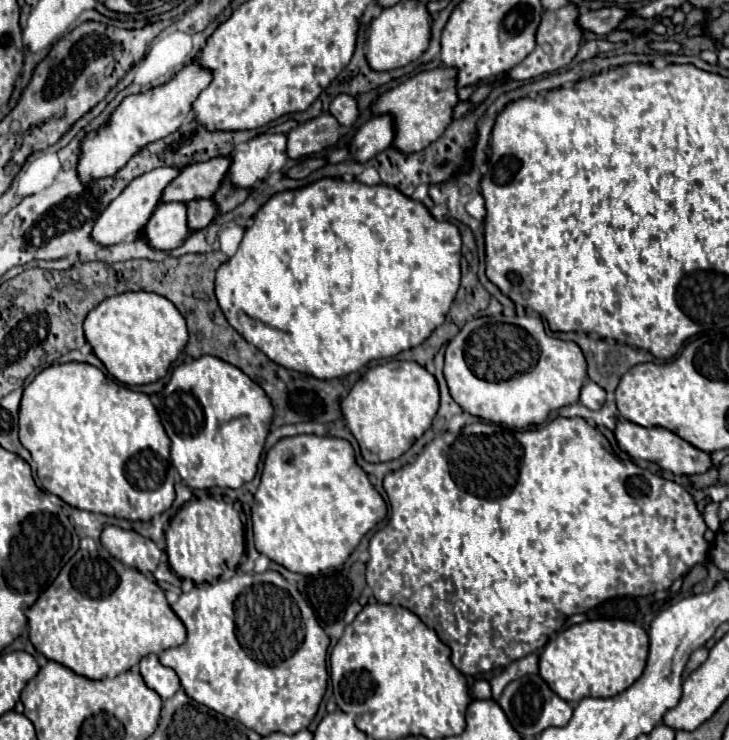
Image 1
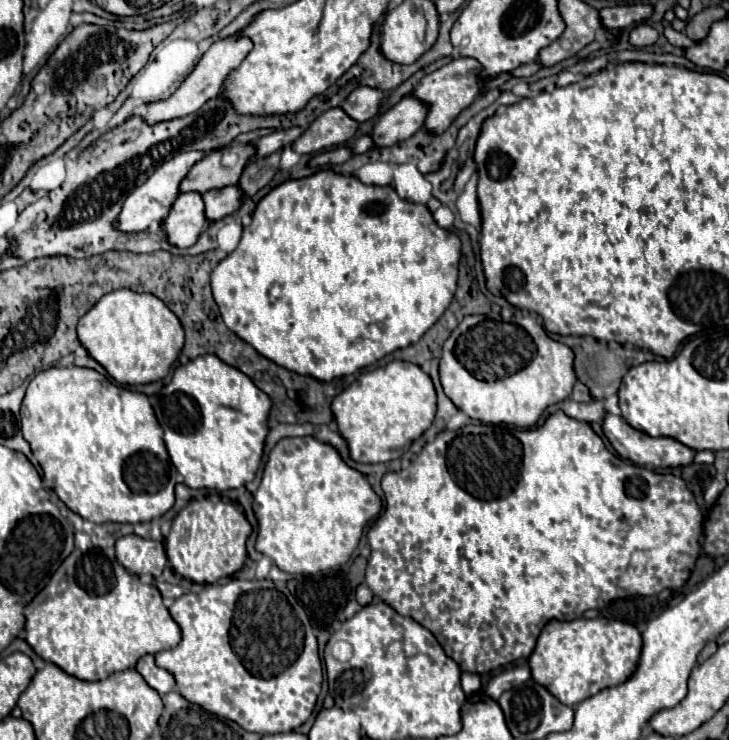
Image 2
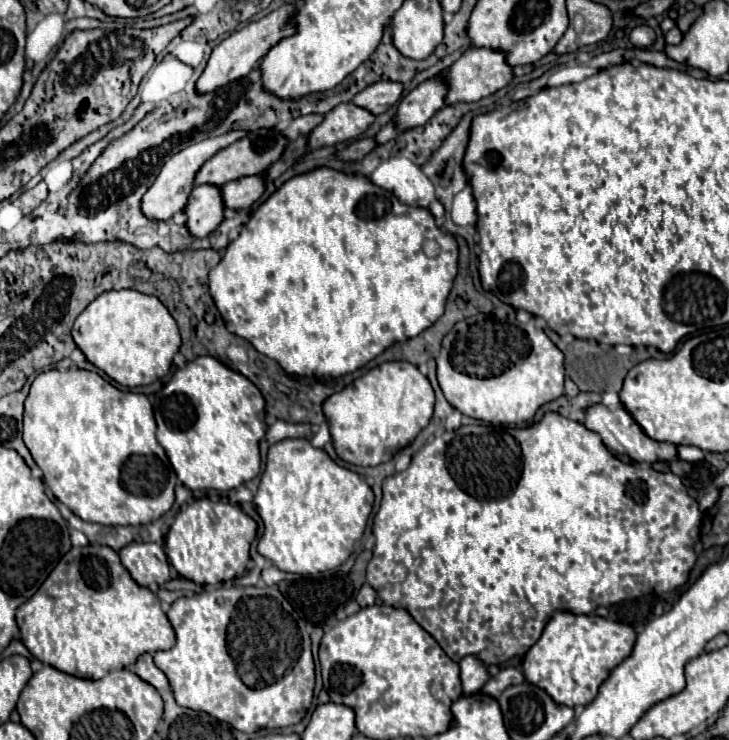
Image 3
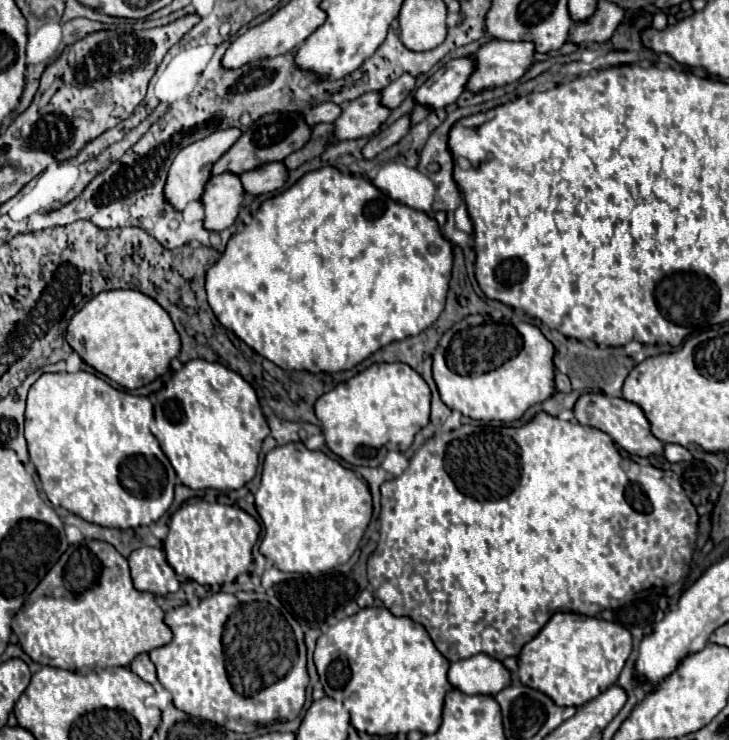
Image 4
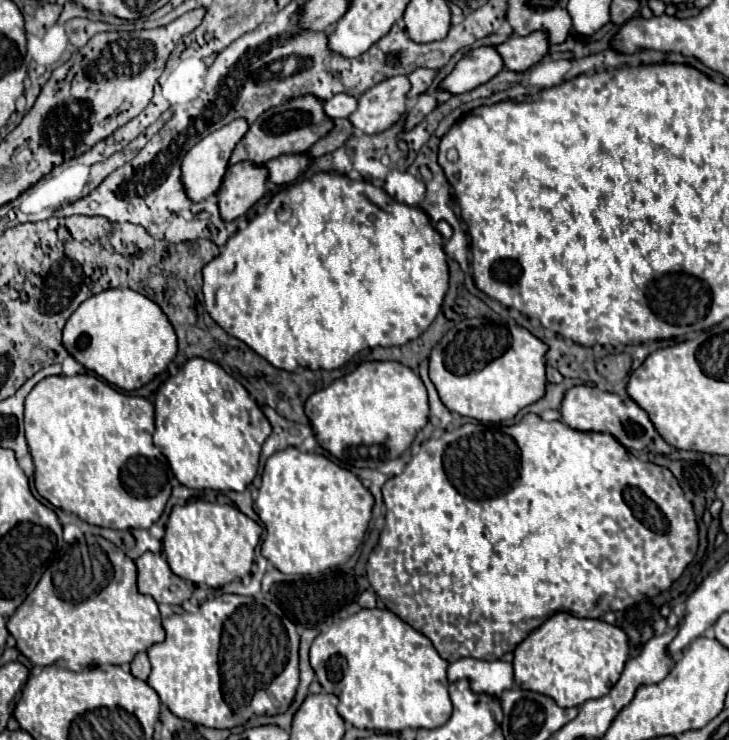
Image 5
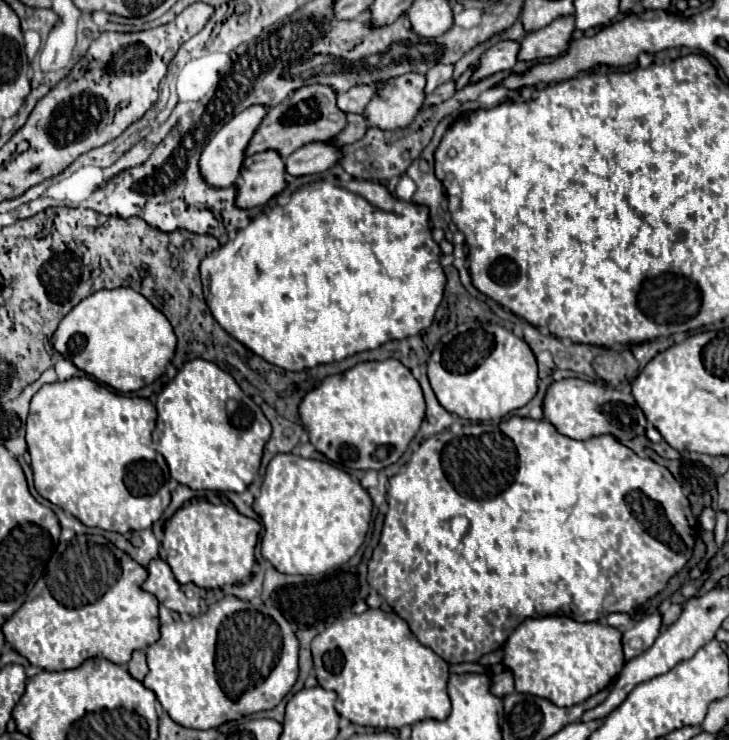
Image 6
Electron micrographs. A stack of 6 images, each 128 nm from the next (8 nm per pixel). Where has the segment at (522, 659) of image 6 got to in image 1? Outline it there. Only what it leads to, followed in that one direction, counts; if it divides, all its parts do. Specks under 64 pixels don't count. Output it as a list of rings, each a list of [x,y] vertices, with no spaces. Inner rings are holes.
[[[588,620],[560,632],[540,654],[540,676],[568,702],[586,696],[610,698],[630,688],[642,674],[648,658],[648,634],[630,620]]]

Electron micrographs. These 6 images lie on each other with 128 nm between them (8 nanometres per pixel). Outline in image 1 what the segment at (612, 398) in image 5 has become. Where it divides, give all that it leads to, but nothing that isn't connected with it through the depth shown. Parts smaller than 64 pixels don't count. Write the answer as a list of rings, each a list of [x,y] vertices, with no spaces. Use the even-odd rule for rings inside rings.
[[[618,422],[616,426],[616,440],[619,447],[630,454],[634,460],[648,460],[658,464],[664,470],[670,470],[672,474],[678,476],[692,476],[692,474],[704,474],[706,470],[710,470],[712,464],[712,456],[708,452],[702,452],[698,448],[694,448],[692,444],[688,444],[686,440],[682,440],[680,436],[676,436],[674,432],[666,430],[666,428],[644,428],[632,422]]]

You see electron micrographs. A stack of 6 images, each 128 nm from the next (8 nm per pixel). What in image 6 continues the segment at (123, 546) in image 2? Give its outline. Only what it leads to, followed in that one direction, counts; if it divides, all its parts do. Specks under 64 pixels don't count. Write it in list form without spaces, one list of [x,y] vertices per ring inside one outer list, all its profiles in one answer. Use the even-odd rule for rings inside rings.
[[[156,558],[152,564],[148,564],[148,578],[140,588],[154,594],[160,604],[178,614],[200,614],[199,588],[192,583],[180,584],[174,578],[168,562],[162,558]]]

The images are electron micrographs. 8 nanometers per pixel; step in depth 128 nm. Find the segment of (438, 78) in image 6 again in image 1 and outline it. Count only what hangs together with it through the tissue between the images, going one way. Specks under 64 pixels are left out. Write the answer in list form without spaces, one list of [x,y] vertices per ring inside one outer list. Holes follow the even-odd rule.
[[[338,94],[332,102],[330,102],[330,114],[338,120],[340,126],[350,128],[356,118],[358,118],[358,108],[356,108],[356,100],[348,94]]]

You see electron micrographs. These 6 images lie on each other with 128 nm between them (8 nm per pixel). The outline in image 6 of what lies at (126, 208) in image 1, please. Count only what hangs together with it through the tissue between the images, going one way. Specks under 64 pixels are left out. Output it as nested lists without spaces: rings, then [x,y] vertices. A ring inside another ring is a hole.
[[[250,106],[238,116],[234,116],[228,124],[220,128],[220,132],[206,144],[204,152],[200,154],[200,176],[204,176],[204,182],[212,188],[228,188],[234,186],[240,176],[240,164],[244,160],[244,150],[256,132],[258,124],[262,122],[264,114],[268,112],[266,106]]]

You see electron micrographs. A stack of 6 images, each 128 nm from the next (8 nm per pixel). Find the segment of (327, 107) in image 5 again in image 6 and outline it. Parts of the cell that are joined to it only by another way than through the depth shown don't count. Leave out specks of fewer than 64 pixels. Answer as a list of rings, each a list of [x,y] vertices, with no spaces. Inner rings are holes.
[[[362,84],[362,86],[350,88],[348,92],[342,92],[342,96],[336,96],[336,106],[338,106],[344,114],[348,114],[348,112],[362,114],[372,96],[374,96],[374,88]]]

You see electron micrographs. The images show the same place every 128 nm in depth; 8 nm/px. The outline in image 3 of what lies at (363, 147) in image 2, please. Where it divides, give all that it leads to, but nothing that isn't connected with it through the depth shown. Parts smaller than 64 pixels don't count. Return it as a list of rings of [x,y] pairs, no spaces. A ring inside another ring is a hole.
[[[392,121],[375,135],[375,139],[379,144],[384,144],[389,140],[396,138],[399,134],[400,131],[397,130],[395,122]]]

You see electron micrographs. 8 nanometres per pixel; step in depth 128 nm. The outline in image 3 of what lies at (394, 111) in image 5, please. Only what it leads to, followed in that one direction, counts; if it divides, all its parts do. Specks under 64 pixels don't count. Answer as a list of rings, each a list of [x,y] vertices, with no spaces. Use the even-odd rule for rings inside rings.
[[[352,102],[338,104],[308,134],[308,148],[316,150],[322,146],[338,146],[342,142],[356,140],[362,132],[366,132],[366,128],[372,122],[374,122],[374,116],[368,110],[358,108]]]

